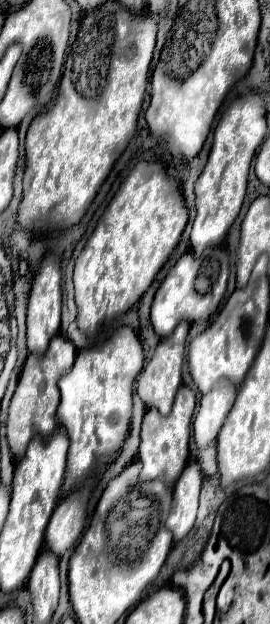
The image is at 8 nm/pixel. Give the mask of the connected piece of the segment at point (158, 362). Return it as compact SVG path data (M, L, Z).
M179 322L179 326L175 328L175 332L169 338L163 338L153 354L153 358L149 360L149 364L141 370L141 374L137 376L137 394L141 396L141 400L149 406L149 408L159 408L163 414L171 412L173 406L173 398L177 388L181 386L181 368L183 368L183 356L185 356L185 340L187 340L187 332L189 332L189 322Z

